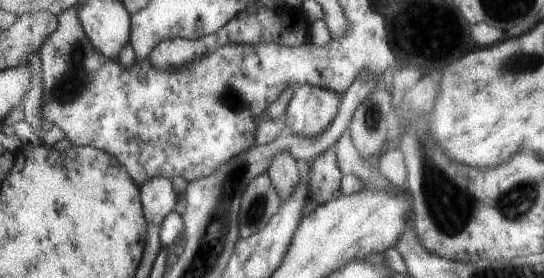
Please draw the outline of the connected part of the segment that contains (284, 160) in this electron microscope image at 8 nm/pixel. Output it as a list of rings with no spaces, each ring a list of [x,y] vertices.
[[[289,153],[274,155],[267,170],[273,179],[274,186],[278,189],[283,203],[286,203],[298,188],[300,181],[297,161]]]

